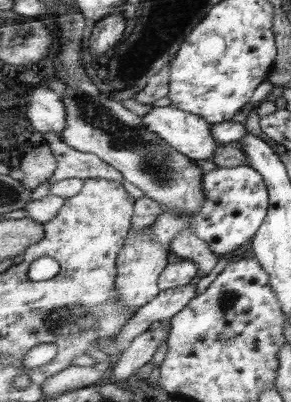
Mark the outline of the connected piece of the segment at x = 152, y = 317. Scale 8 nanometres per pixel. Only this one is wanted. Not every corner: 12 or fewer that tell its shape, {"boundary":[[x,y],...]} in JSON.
{"boundary":[[197,285],[162,290],[112,341],[124,350],[152,322],[181,312]]}

